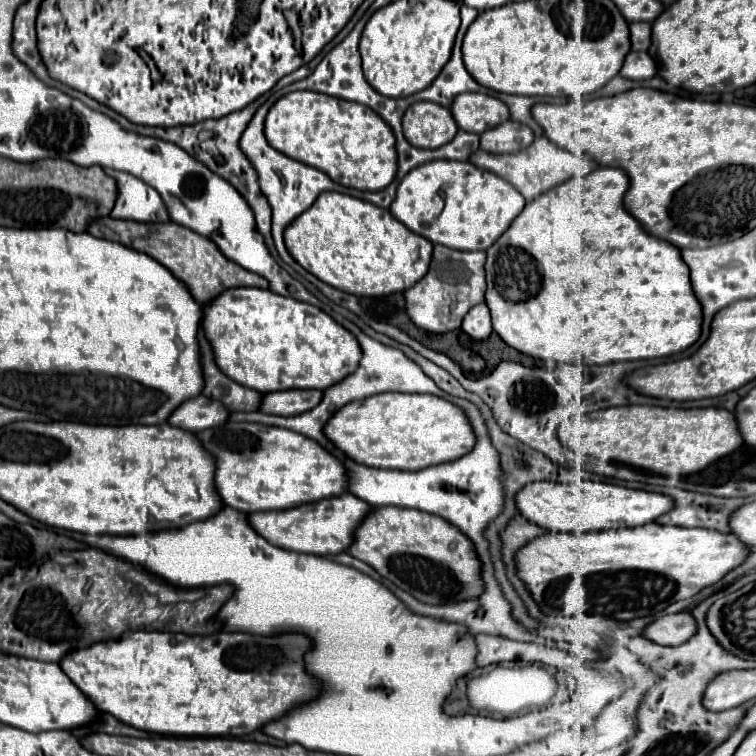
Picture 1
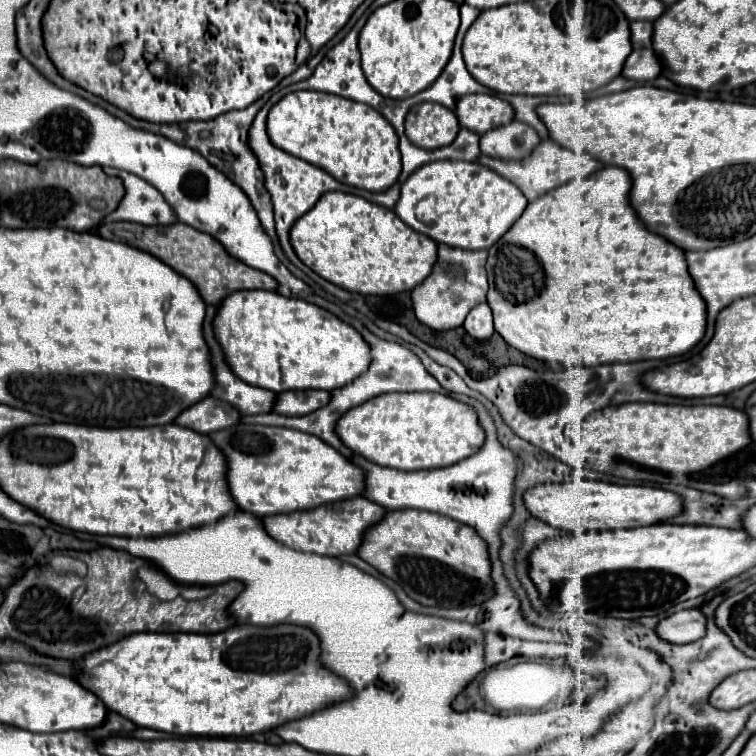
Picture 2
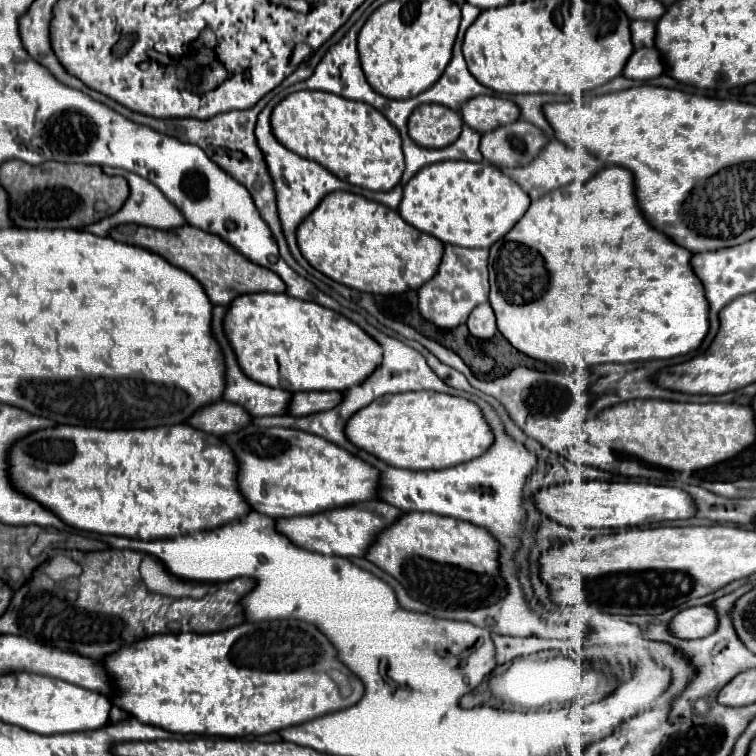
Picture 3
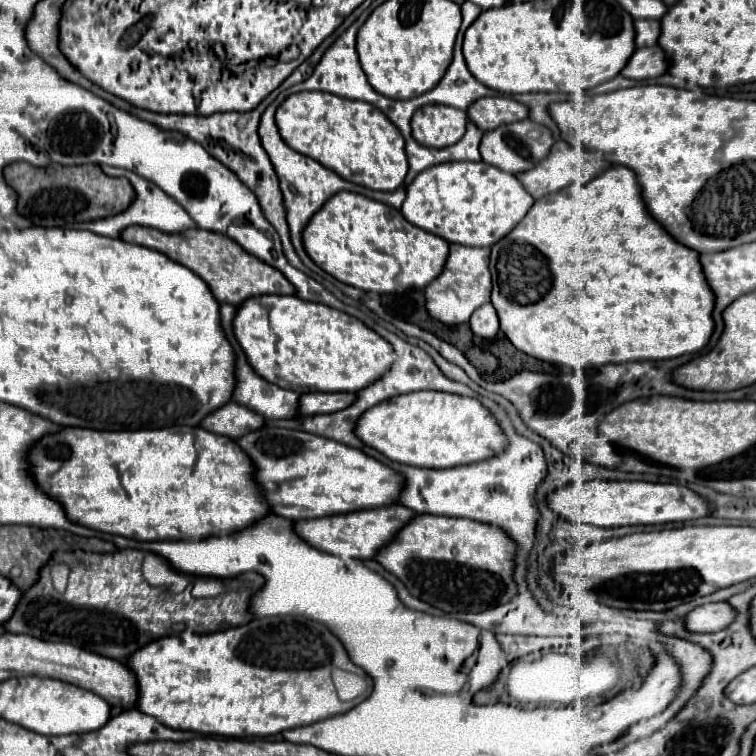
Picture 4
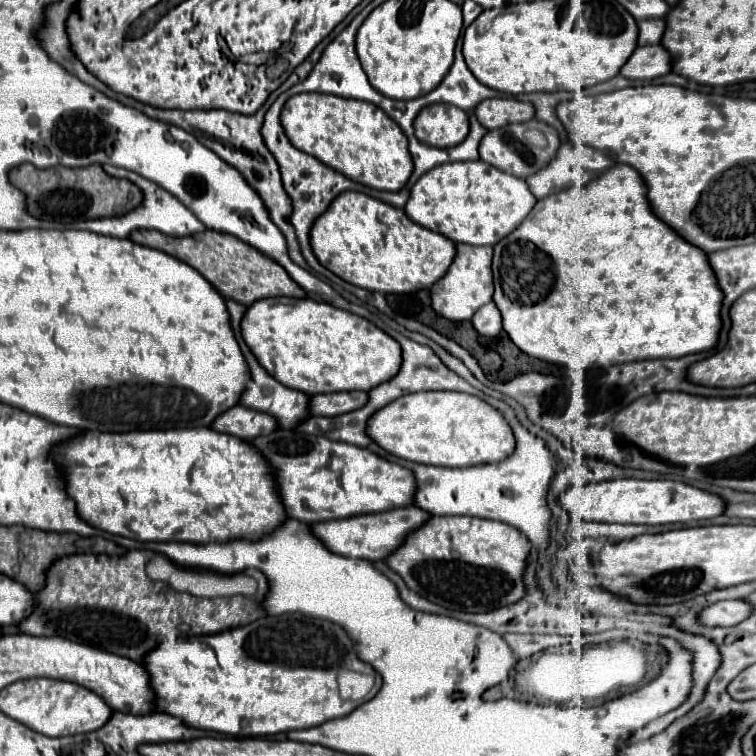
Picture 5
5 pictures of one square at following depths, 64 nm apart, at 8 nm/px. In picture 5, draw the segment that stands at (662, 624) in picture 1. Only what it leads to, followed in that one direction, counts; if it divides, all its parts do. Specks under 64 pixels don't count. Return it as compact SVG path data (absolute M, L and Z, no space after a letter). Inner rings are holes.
M724 600L710 604L700 612L700 624L704 626L736 626L746 616L750 616L750 604L742 600Z

